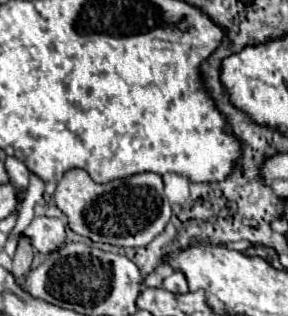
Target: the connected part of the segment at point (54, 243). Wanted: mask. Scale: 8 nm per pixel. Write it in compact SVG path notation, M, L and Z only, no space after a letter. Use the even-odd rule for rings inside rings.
M34 217L32 223L24 229L24 237L30 239L32 247L40 253L50 253L60 247L64 241L64 223L56 217Z

